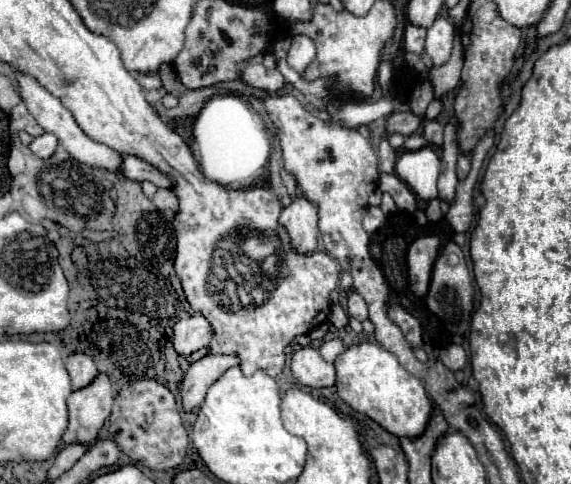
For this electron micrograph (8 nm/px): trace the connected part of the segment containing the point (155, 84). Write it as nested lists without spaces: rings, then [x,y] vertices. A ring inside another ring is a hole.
[[[139,73],[139,83],[145,91],[151,91],[151,89],[159,89],[161,87],[161,81],[157,77],[157,73]]]

